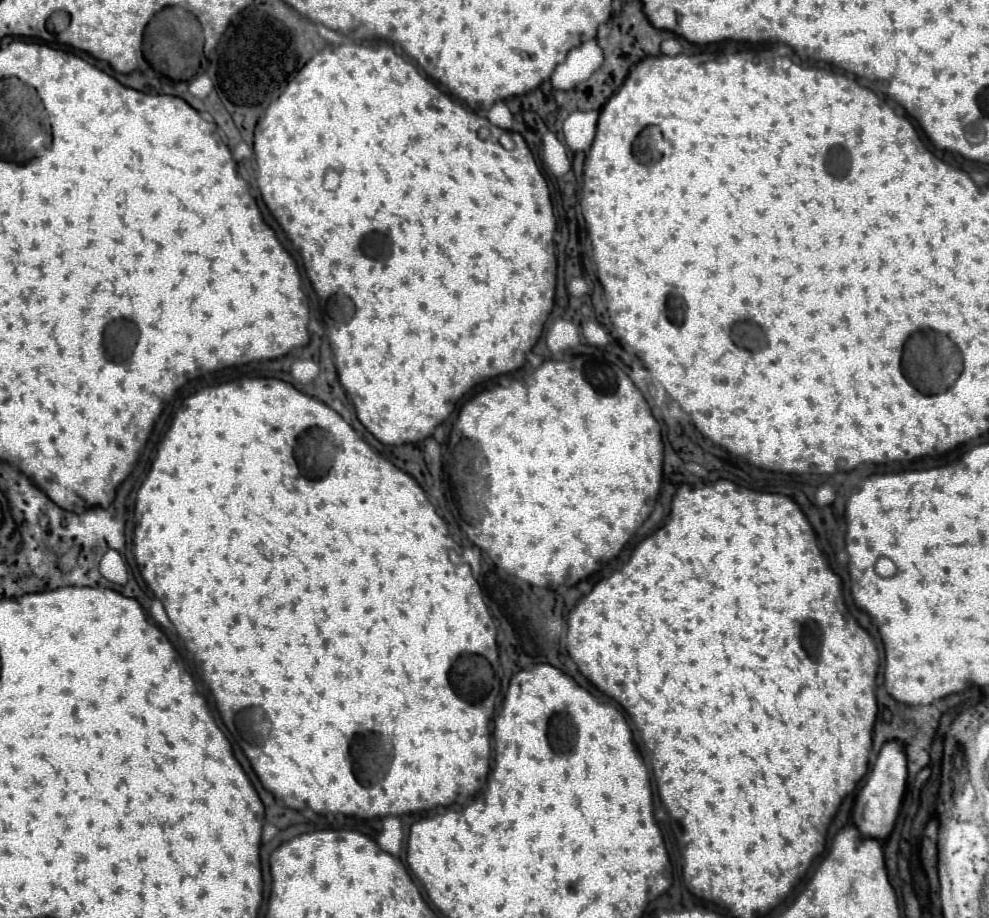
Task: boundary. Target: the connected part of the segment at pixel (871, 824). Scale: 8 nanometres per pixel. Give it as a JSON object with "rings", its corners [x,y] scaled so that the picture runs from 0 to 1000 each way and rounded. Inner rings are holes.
{"rings":[[[911,807],[895,809],[887,825],[887,831],[876,844],[875,853],[867,864],[865,879],[862,879],[862,897],[869,903],[871,912],[879,912],[887,916],[895,916],[899,912],[911,879],[911,870],[914,870],[916,865],[917,843],[917,827]]]}

